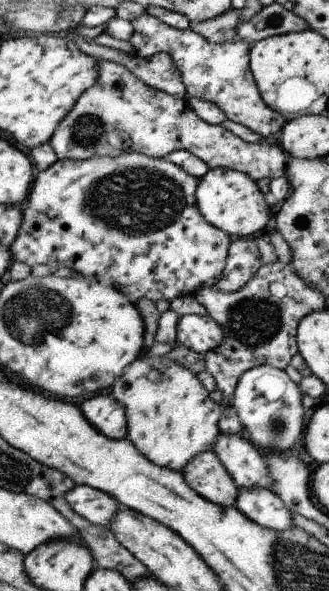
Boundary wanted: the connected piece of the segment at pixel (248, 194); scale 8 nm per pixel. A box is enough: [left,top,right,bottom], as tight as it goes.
[196,169,274,238]

